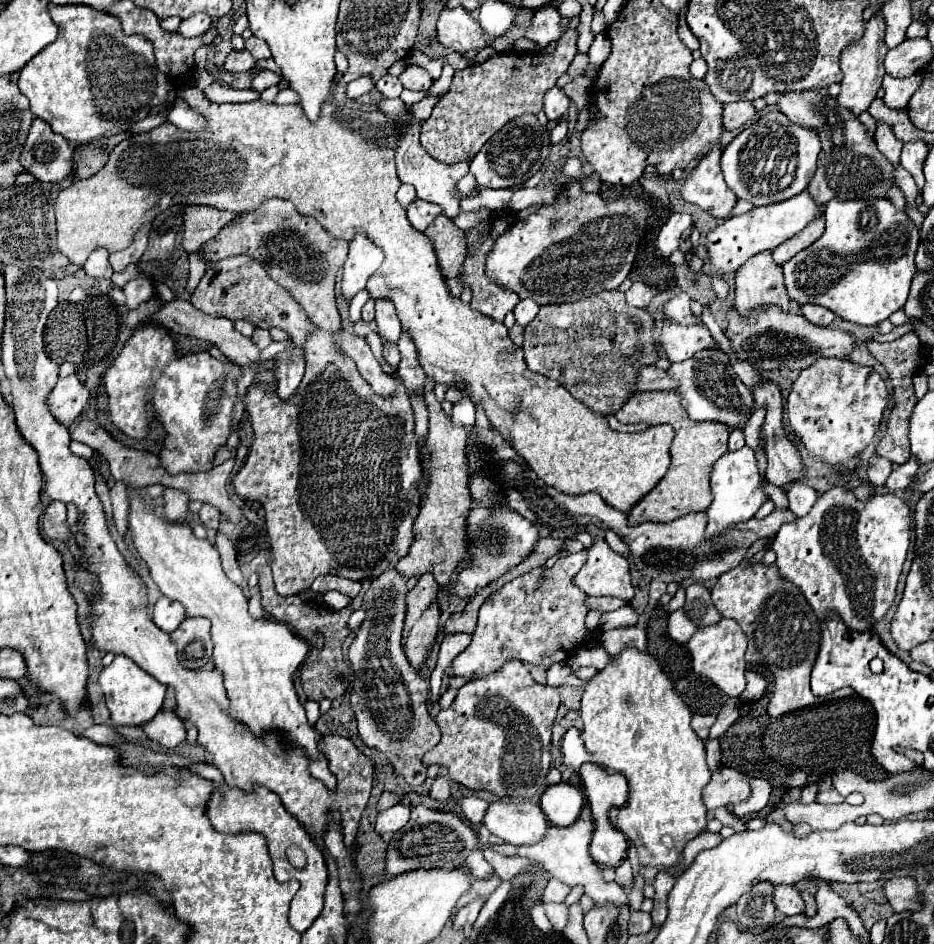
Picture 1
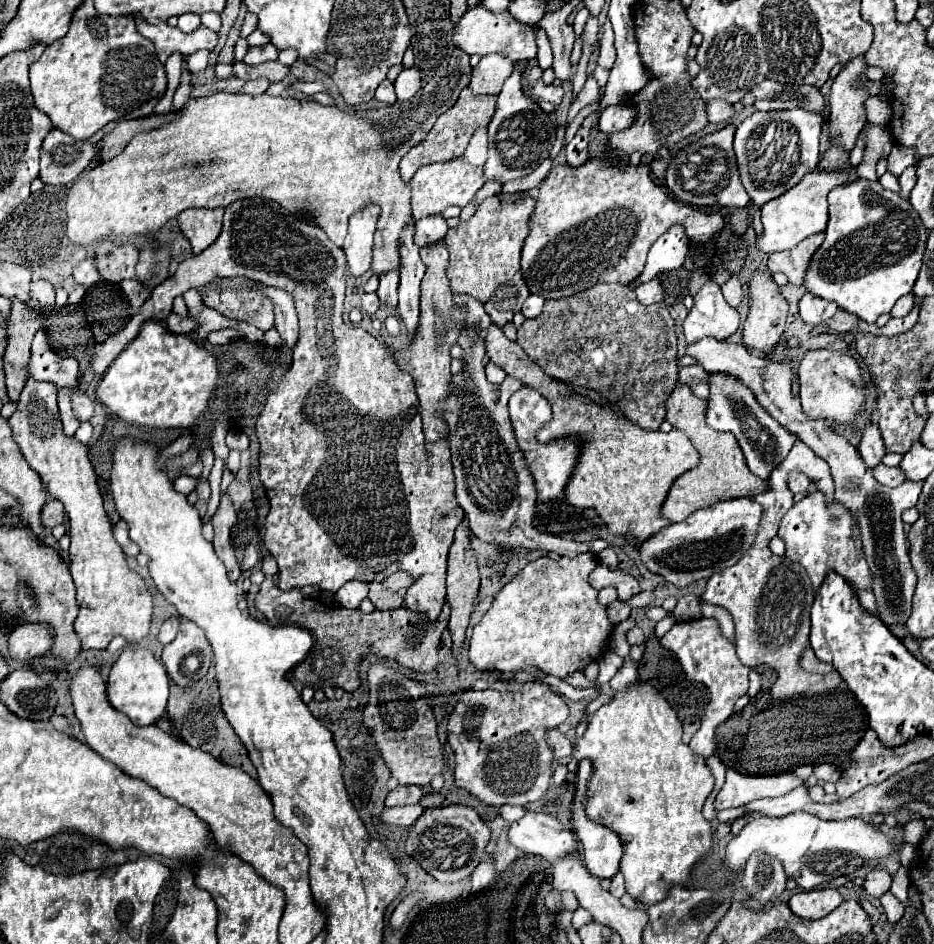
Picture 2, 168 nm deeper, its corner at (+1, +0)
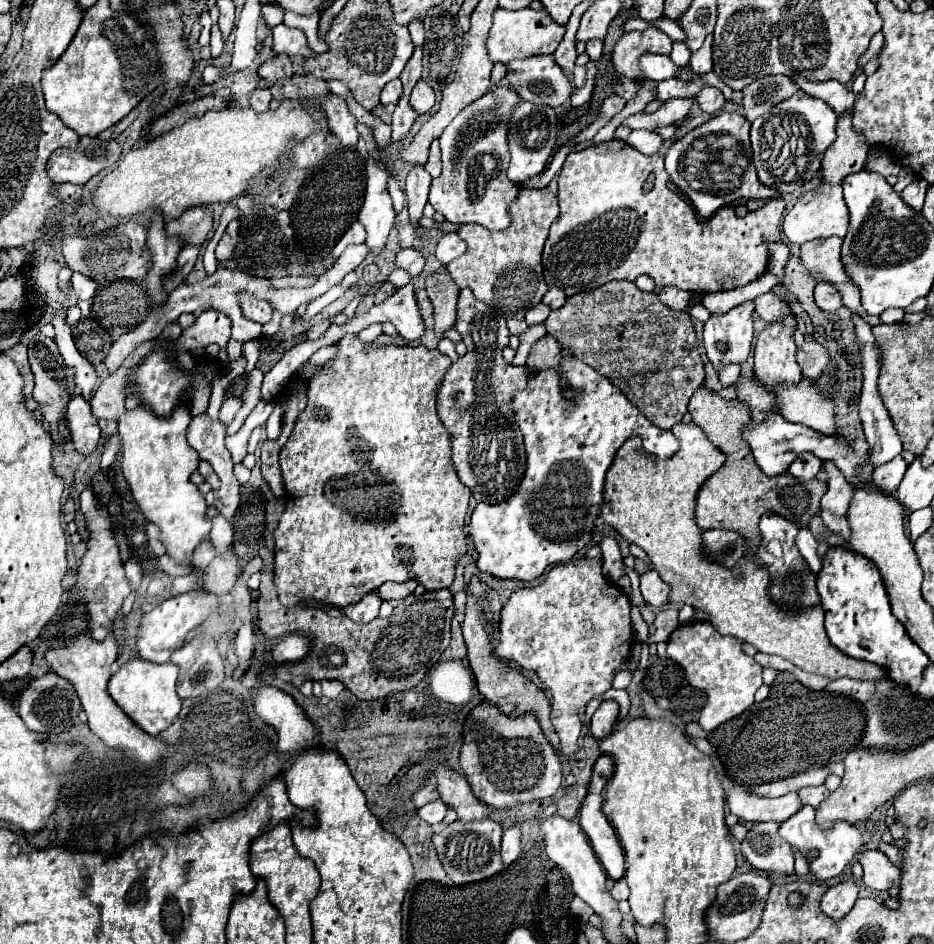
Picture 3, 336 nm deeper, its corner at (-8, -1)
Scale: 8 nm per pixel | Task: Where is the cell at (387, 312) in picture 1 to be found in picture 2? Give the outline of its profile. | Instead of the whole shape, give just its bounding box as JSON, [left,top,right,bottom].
[377,271,399,309]

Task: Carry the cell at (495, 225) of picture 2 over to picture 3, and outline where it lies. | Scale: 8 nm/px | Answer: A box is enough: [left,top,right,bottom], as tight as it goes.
[448,188,560,320]

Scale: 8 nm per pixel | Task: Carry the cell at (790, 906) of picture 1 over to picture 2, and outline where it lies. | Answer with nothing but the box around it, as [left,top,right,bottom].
[787,887,843,919]

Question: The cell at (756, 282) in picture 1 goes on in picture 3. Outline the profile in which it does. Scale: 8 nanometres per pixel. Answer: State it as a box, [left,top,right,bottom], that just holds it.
[754,320,802,388]

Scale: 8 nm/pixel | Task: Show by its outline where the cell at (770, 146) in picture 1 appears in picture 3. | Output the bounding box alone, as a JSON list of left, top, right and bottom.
[750,94,836,194]

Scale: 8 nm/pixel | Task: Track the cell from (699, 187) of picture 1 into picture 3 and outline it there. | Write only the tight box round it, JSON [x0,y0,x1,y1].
[666,112,776,220]

